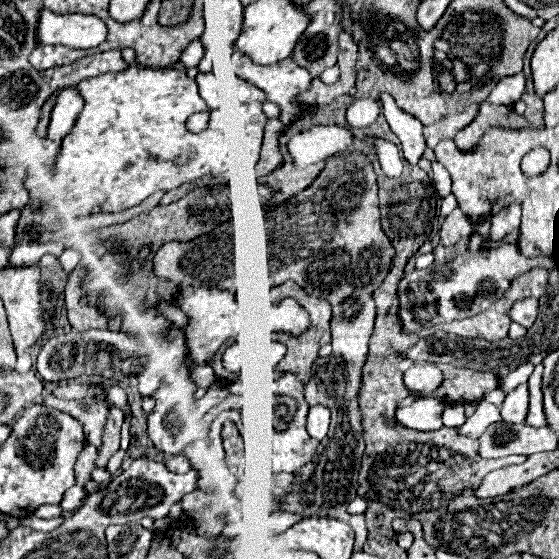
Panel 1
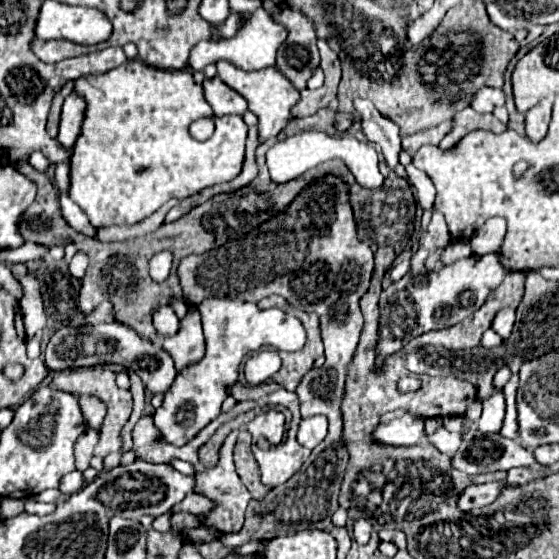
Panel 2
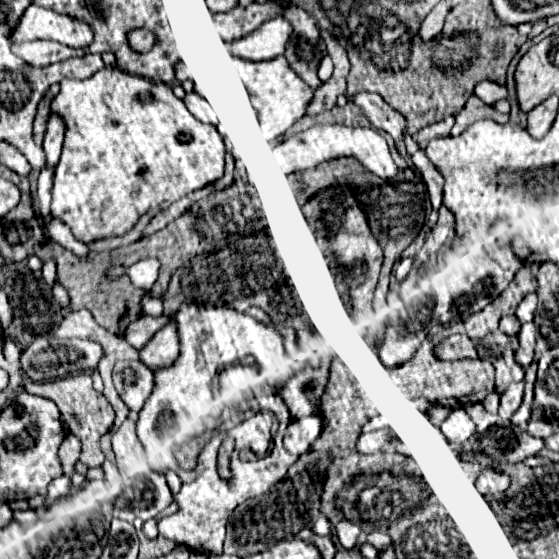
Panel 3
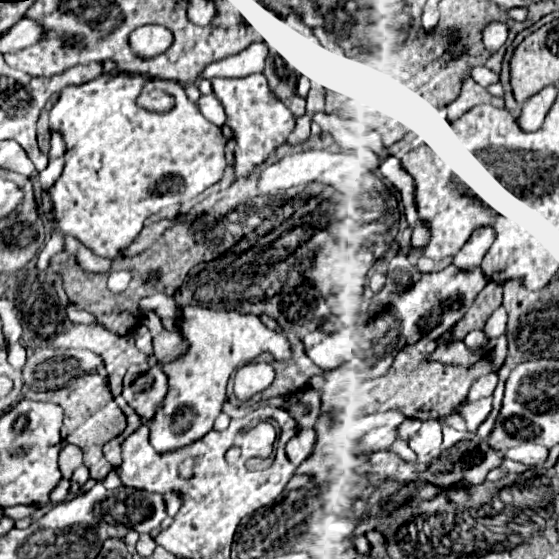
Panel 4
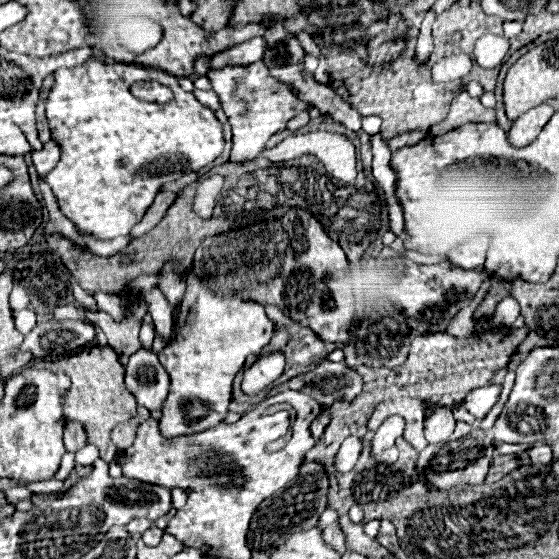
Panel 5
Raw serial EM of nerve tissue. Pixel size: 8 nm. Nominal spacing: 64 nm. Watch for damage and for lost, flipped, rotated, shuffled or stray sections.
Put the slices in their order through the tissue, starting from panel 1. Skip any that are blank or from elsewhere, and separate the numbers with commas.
1, 2, 3, 4, 5

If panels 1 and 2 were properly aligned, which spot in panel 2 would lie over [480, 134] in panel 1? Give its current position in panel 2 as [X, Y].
[467, 146]

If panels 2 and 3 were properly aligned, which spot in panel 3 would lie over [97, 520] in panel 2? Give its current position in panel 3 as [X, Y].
[100, 516]

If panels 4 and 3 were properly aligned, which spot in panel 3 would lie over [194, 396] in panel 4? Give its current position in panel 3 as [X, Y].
[176, 395]

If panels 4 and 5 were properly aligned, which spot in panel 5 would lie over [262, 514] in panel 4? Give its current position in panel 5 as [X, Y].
[281, 494]

